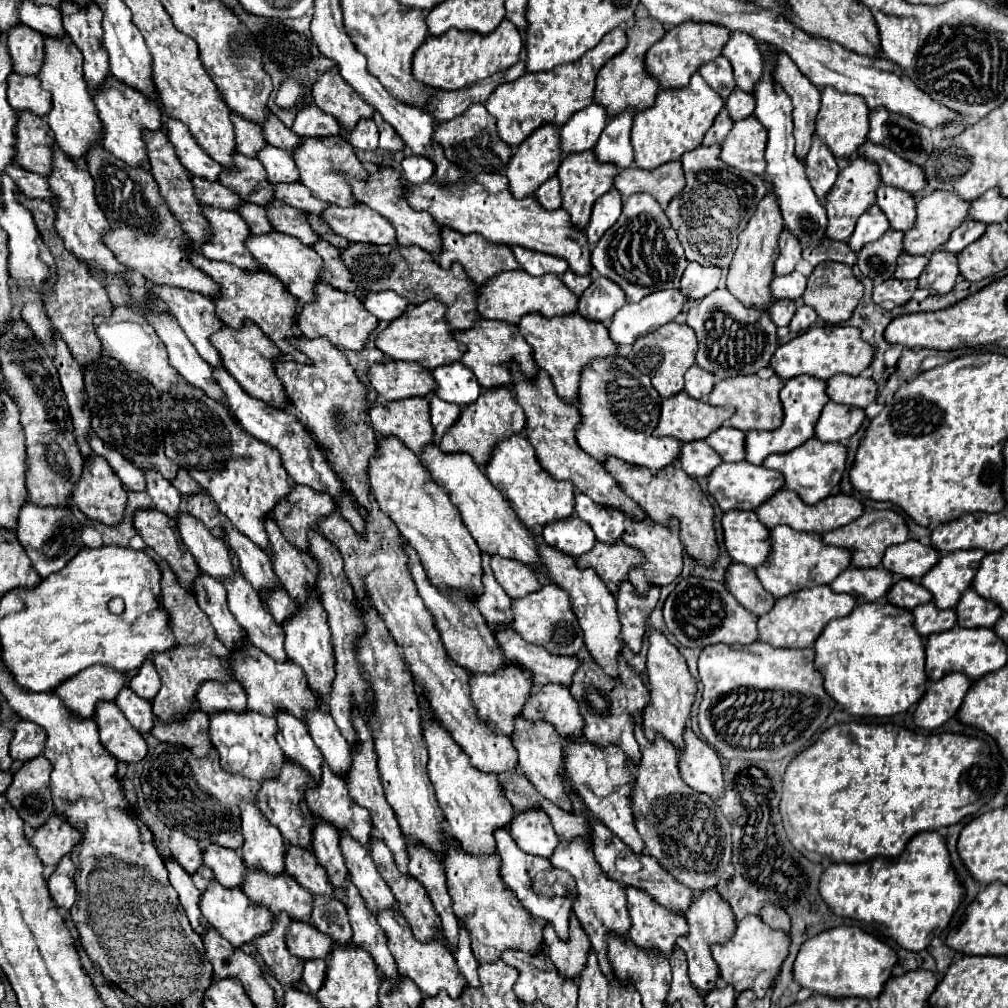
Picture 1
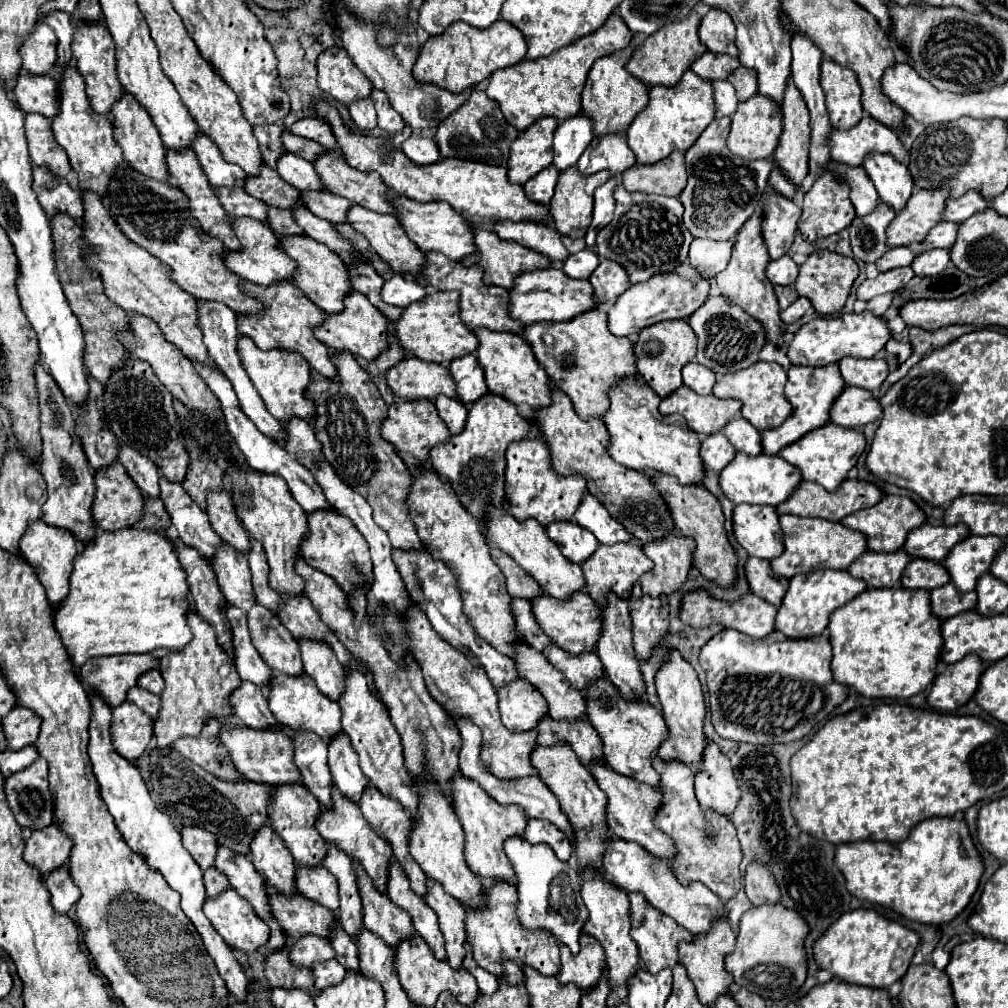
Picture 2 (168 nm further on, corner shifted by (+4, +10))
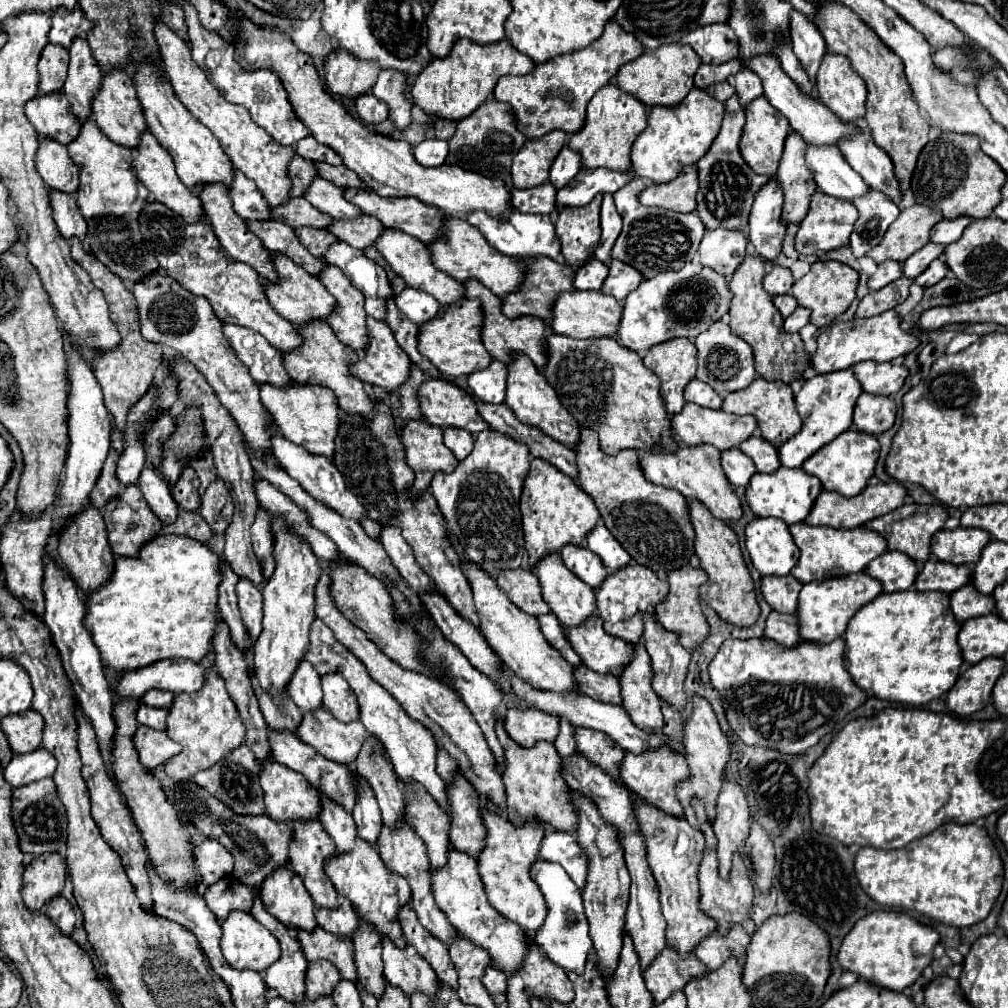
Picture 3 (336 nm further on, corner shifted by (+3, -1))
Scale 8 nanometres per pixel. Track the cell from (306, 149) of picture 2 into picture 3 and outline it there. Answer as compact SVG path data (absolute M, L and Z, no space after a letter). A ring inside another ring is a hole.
M314 163L316 165L316 171L320 177L332 181L334 185L338 187L366 187L358 175L354 175L346 165L340 165L340 167L334 167L334 165L328 165L328 163Z

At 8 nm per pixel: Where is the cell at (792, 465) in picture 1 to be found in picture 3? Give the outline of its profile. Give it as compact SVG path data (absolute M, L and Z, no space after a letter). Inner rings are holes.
M848 429L846 433L840 433L828 445L818 449L812 457L808 457L802 463L802 469L806 473L818 477L820 483L822 483L822 489L840 493L844 497L854 497L866 487L866 481L872 477L878 453L880 453L880 445L878 445L874 435L866 435L866 433L860 433L860 431Z

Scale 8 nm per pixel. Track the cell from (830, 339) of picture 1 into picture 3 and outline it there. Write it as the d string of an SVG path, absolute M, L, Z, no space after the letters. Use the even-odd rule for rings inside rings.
M886 311L876 317L852 319L846 323L834 323L834 325L826 327L818 335L818 349L812 355L812 367L816 369L816 373L824 375L824 373L840 371L840 369L848 369L854 363L868 361L868 359L876 361L876 363L892 361L896 357L902 357L902 355L914 351L916 347L918 347L918 339L900 329L900 317L894 311Z

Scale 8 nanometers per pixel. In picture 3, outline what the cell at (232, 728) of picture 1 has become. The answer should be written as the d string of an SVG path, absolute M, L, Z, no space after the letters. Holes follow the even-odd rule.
M264 761L258 763L260 773L260 787L264 791L264 805L266 813L278 821L306 821L306 819L316 819L318 817L318 789L304 779L304 775L290 771L286 765L280 765L276 761Z

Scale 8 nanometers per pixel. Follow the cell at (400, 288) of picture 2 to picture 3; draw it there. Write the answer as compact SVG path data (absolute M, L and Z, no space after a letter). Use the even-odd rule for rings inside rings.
M406 287L400 295L396 295L394 303L416 325L422 325L424 321L436 317L440 309L440 303L432 295L426 295L424 291L410 289L410 287Z

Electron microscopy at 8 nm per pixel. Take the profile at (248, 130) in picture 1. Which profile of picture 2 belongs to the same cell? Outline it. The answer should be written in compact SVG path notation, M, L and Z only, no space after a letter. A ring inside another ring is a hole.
M273 124L273 126L255 126L255 136L259 140L259 148L263 152L263 160L269 168L277 168L277 156L283 156L287 150L281 144L281 134L285 126Z

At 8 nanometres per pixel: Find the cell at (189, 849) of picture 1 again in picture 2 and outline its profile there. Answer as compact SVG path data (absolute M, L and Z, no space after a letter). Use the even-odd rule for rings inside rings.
M185 826L181 830L183 836L183 846L189 850L193 860L199 864L201 870L207 870L215 864L217 856L217 836L197 828L197 826Z

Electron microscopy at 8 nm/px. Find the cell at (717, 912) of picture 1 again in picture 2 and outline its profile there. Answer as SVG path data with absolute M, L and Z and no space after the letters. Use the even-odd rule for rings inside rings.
M717 918L717 924L713 924L705 936L697 936L691 944L689 942L679 944L679 962L685 966L687 976L693 982L701 1004L713 1006L719 996L731 992L733 976L725 970L725 956L731 954L733 948L735 948L735 934L729 926L729 920L725 918Z

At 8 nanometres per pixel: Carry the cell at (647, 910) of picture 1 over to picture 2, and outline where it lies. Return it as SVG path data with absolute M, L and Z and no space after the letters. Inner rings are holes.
M637 892L629 894L629 902L631 902L631 916L633 916L631 938L639 948L639 958L643 968L651 974L659 974L663 968L673 968L677 964L677 944L681 940L693 942L693 934L681 928L671 916L665 916L663 912L653 908L641 894Z

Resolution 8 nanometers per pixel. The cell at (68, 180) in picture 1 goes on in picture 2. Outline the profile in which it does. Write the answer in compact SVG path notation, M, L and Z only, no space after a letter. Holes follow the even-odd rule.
M83 192L83 206L85 206L85 226L83 226L83 236L85 240L89 240L91 248L83 250L85 256L83 260L87 262L89 268L97 270L103 278L105 284L105 294L117 304L121 306L125 312L129 314L141 314L147 316L151 320L155 320L159 324L159 328L163 330L163 334L167 336L167 340L171 344L175 344L191 362L199 362L199 364L209 364L213 366L213 362L209 360L209 352L205 352L205 344L203 344L203 336L197 328L197 298L191 296L189 292L181 290L173 280L171 280L171 268L167 264L163 264L161 260L157 260L155 256L151 256L147 250L143 250L141 246L133 244L127 236L123 236L123 232L117 228L117 224L113 222L113 218L109 216L109 210L101 204L99 196L93 192Z

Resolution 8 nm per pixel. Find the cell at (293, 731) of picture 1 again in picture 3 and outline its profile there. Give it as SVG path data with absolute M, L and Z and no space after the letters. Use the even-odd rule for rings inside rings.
M320 795L320 803L322 809L318 819L324 825L326 833L334 839L338 851L350 851L356 841L354 819L350 819L350 813L328 795Z

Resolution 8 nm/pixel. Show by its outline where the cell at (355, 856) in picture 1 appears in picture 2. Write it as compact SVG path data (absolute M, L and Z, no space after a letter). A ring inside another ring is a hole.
M355 872L359 880L359 892L363 898L363 922L369 932L381 936L389 948L397 948L405 938L413 938L417 932L413 928L411 916L397 908L389 896L375 890L373 882L365 872Z

